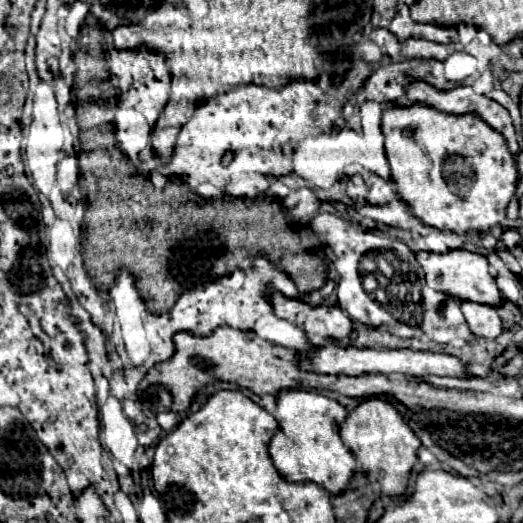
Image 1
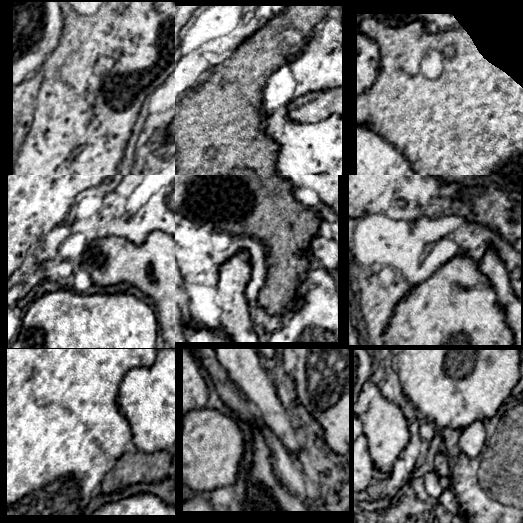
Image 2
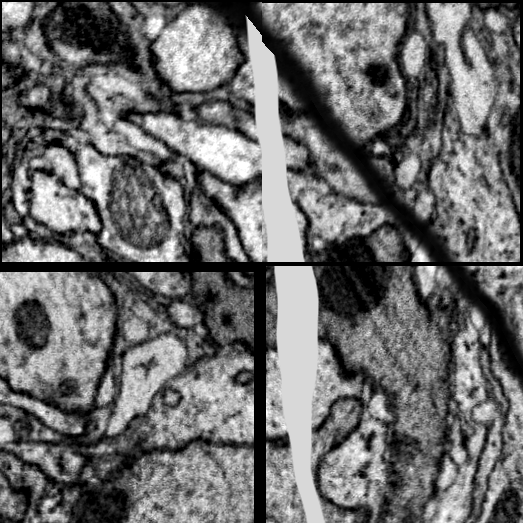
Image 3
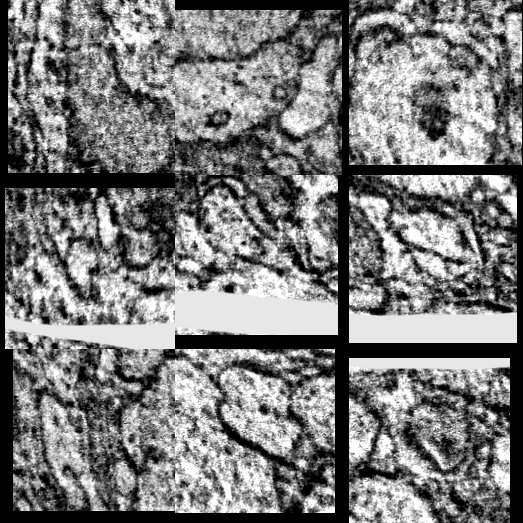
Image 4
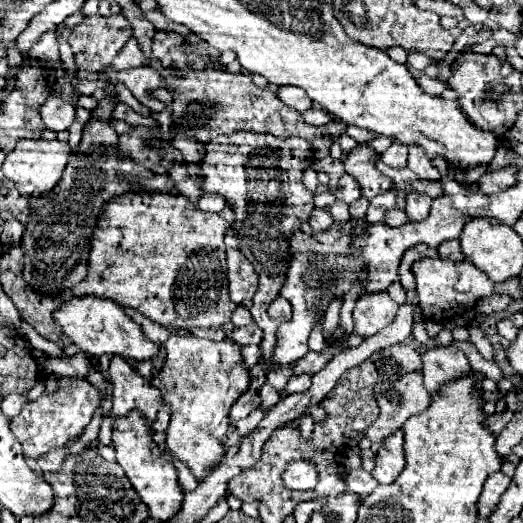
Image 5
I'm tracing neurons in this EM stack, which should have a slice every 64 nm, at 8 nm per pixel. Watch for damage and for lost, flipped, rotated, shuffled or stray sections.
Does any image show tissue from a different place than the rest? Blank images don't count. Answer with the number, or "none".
5

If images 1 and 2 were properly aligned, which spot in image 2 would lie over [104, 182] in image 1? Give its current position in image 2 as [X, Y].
[221, 94]

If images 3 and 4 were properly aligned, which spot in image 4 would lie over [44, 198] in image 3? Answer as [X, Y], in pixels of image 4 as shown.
[446, 240]

